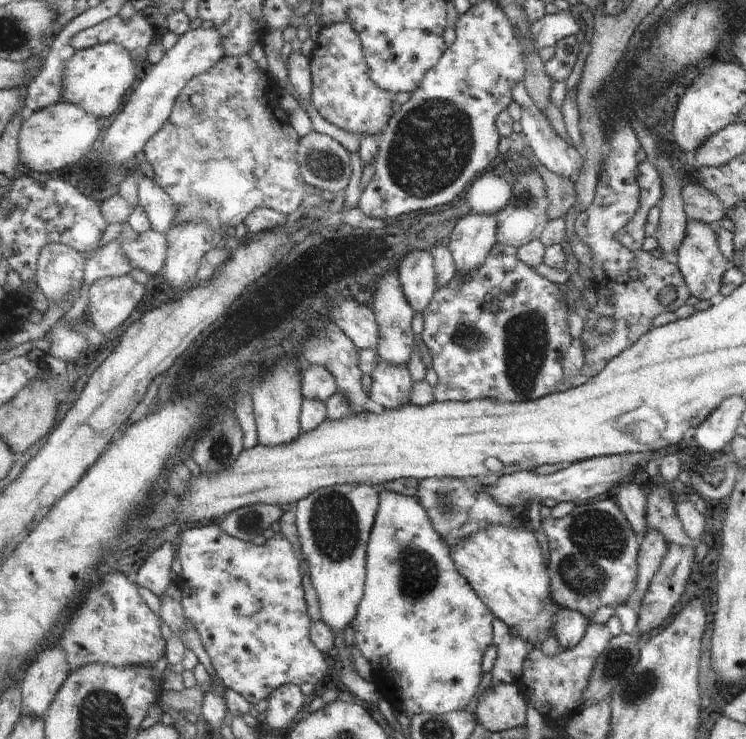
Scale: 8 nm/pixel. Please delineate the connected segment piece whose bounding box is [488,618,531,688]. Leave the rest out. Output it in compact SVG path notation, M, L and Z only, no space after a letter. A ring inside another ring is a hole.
M495 618L493 626L494 645L498 649L498 657L491 671L492 680L488 688L497 684L520 685L531 646L527 640L513 636L511 628L503 620Z

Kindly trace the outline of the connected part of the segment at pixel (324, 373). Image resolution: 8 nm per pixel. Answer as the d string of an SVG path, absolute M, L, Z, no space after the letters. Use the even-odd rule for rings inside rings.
M304 364L302 372L302 393L305 399L327 402L338 393L338 382L335 376L319 364Z

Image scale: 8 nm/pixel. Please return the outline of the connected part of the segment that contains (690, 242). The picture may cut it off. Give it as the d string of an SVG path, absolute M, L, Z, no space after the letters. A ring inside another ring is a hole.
M695 220L687 221L687 232L684 234L684 240L675 250L677 270L684 278L685 287L688 287L688 294L695 297L698 301L718 299L721 284L723 282L723 272L727 271L727 262L721 256L721 252L717 250L717 236L715 232L709 228L708 224L703 222L695 222Z

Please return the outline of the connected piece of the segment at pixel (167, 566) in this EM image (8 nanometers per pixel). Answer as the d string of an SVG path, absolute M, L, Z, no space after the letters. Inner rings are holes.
M171 542L162 544L148 556L147 560L141 565L140 568L133 571L137 586L147 588L159 599L161 596L165 596L165 594L167 594L166 590L169 588L169 584L171 584L171 582L176 582L171 579L171 570L173 570L171 562L173 562L173 559L176 557L177 550L175 550L175 546L173 546Z

